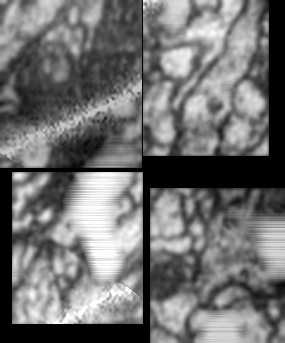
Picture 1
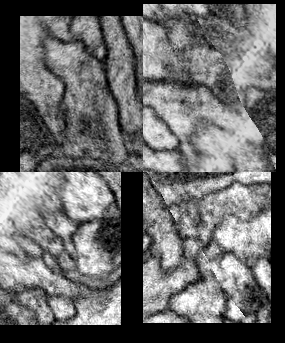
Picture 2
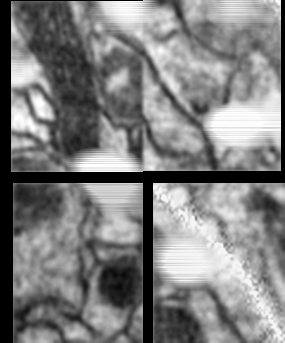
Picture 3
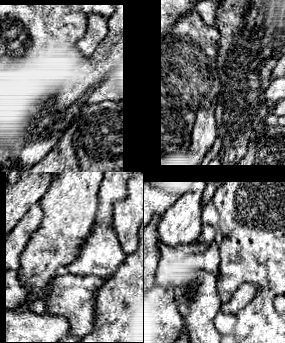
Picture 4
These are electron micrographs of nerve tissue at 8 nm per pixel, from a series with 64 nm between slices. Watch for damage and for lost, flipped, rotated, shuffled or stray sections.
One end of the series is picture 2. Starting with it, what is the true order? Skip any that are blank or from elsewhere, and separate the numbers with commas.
2, 3, 1, 4

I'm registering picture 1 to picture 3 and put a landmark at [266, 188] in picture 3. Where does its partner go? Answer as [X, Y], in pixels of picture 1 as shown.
[59, 176]

